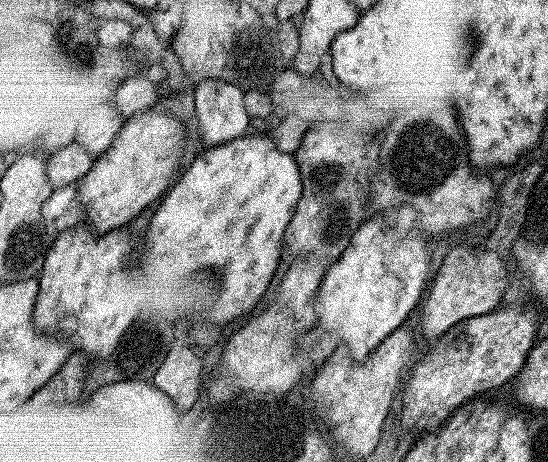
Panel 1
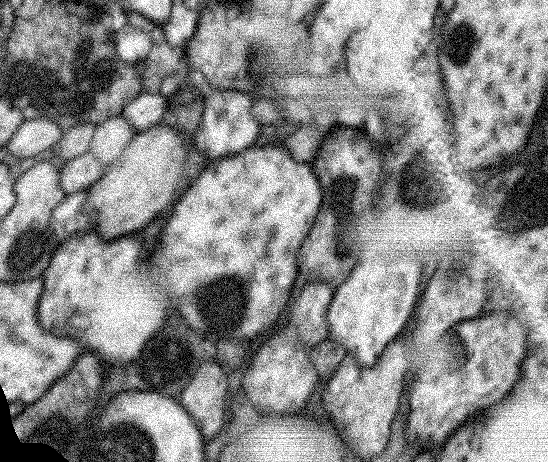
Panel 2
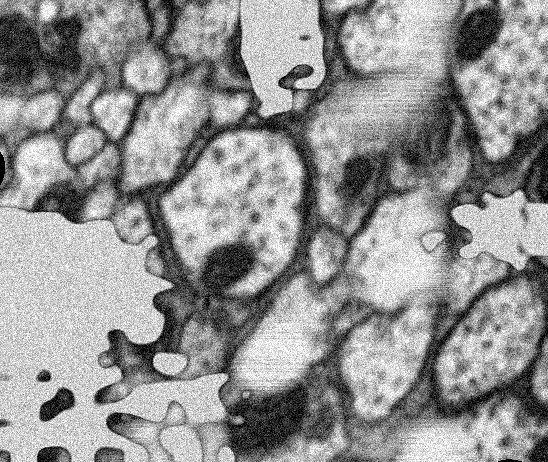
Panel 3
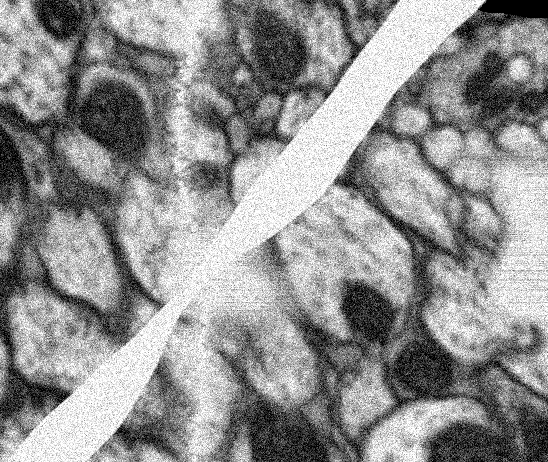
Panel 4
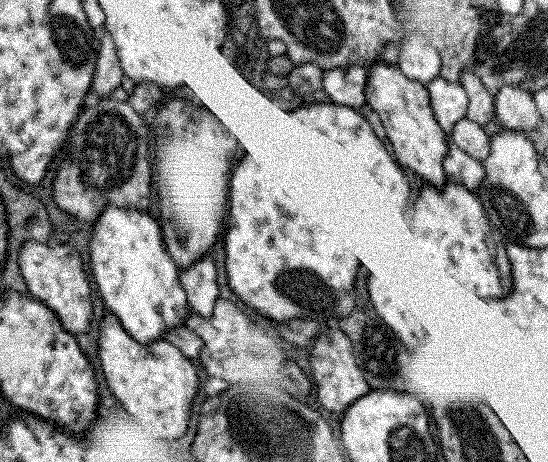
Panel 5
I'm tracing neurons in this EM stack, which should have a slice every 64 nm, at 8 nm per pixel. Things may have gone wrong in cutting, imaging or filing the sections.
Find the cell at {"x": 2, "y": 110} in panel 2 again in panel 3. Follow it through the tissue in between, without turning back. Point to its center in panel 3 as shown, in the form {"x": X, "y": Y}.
{"x": 1, "y": 118}

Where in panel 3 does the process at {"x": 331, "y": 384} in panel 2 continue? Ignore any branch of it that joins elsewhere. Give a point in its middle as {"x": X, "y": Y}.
{"x": 382, "y": 361}

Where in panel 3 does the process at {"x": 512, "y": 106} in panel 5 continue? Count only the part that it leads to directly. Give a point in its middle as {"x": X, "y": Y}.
{"x": 44, "y": 112}

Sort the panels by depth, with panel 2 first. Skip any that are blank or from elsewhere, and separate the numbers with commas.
2, 1, 4, 5, 3

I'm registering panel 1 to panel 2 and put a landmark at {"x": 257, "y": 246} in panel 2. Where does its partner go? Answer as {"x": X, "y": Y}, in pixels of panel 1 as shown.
{"x": 237, "y": 237}

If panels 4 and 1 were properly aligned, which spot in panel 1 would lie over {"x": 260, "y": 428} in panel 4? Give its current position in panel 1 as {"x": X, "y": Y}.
{"x": 296, "y": 416}

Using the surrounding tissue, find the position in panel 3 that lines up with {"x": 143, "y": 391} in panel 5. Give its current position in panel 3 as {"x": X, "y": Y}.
{"x": 388, "y": 375}

